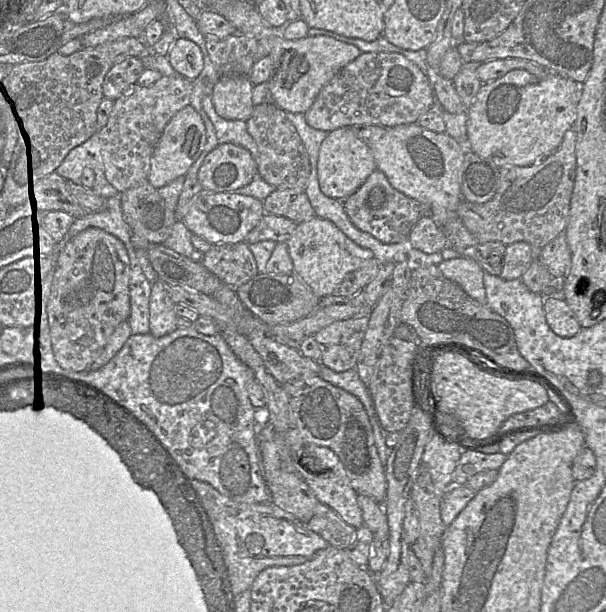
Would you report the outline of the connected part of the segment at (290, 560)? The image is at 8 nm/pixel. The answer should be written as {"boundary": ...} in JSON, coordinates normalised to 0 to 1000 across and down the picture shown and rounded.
{"boundary":[[[315,784],[318,796],[330,807],[347,850],[353,859],[356,876],[366,894],[383,964],[386,972],[411,964],[431,933],[449,925],[487,925],[500,922],[515,912],[525,900],[533,899],[545,889],[526,873],[512,866],[507,856],[495,851],[485,842],[470,837],[449,820],[432,824],[391,822],[365,807],[347,791]]]}

